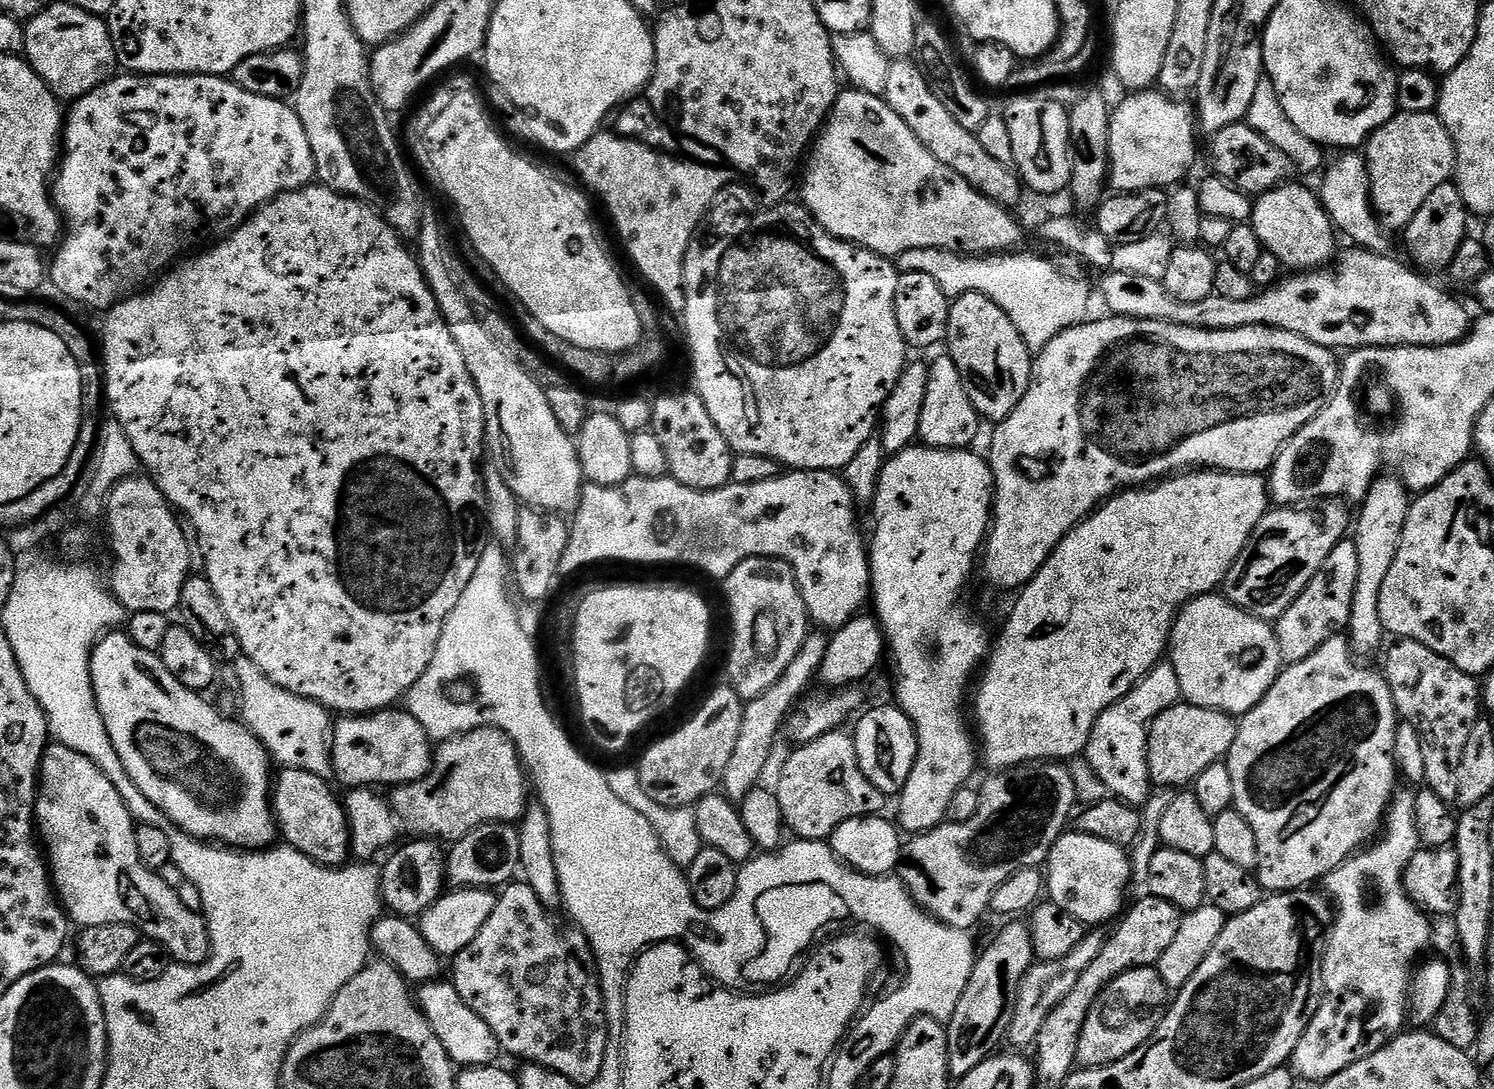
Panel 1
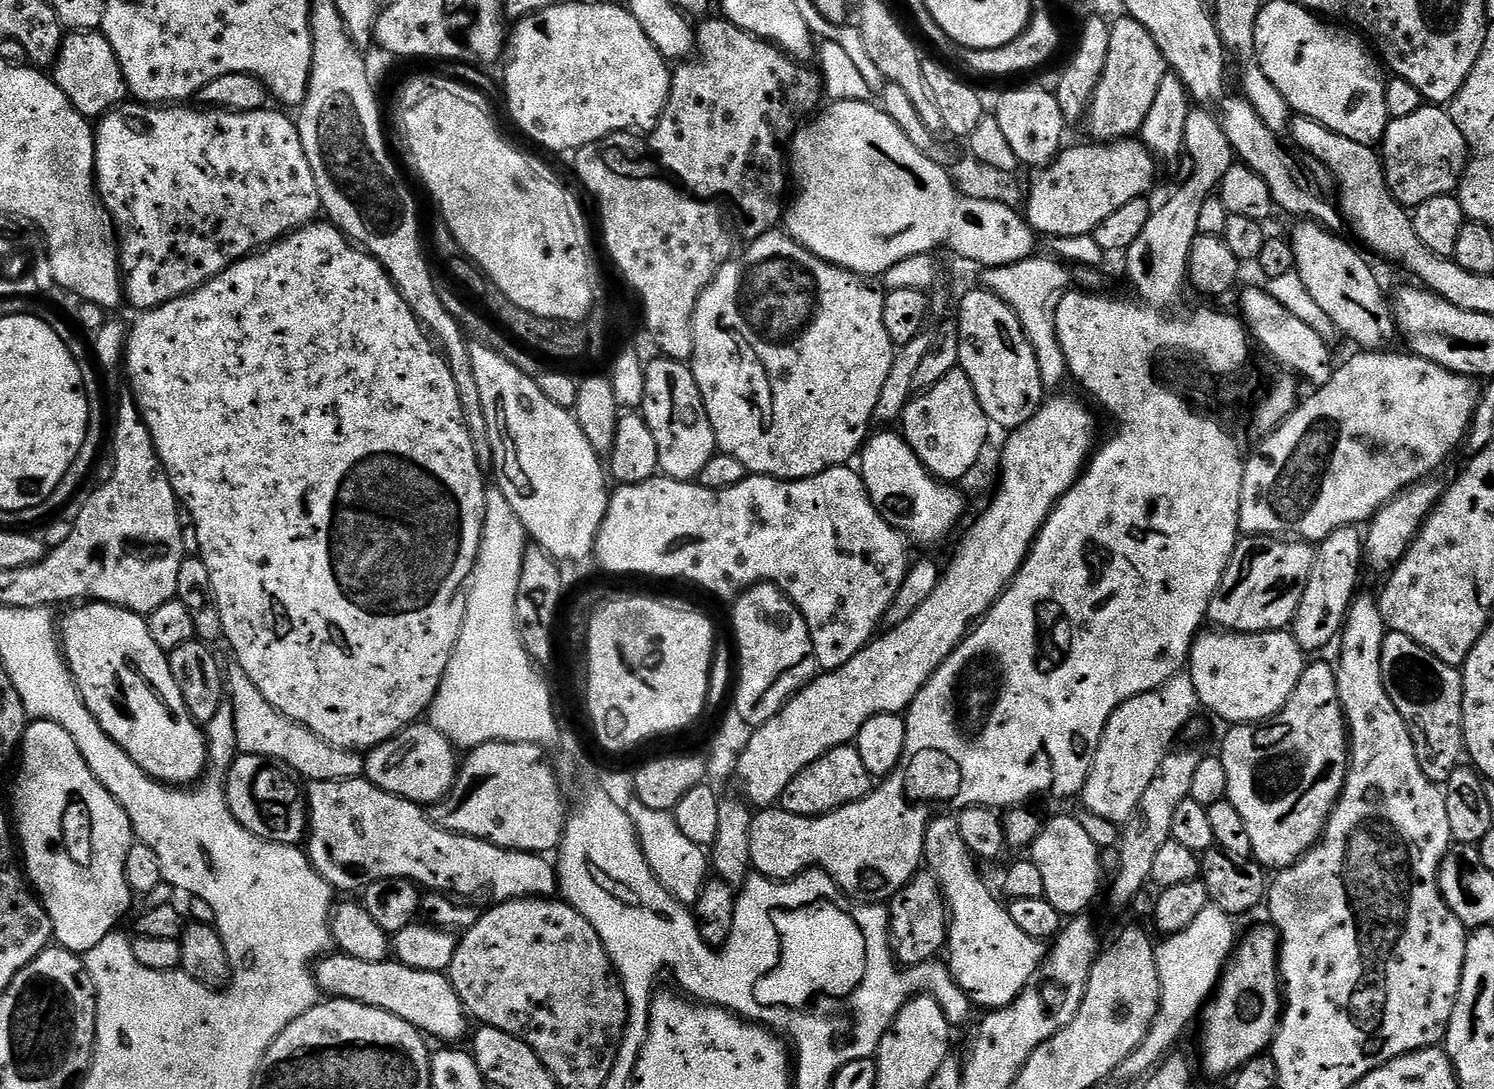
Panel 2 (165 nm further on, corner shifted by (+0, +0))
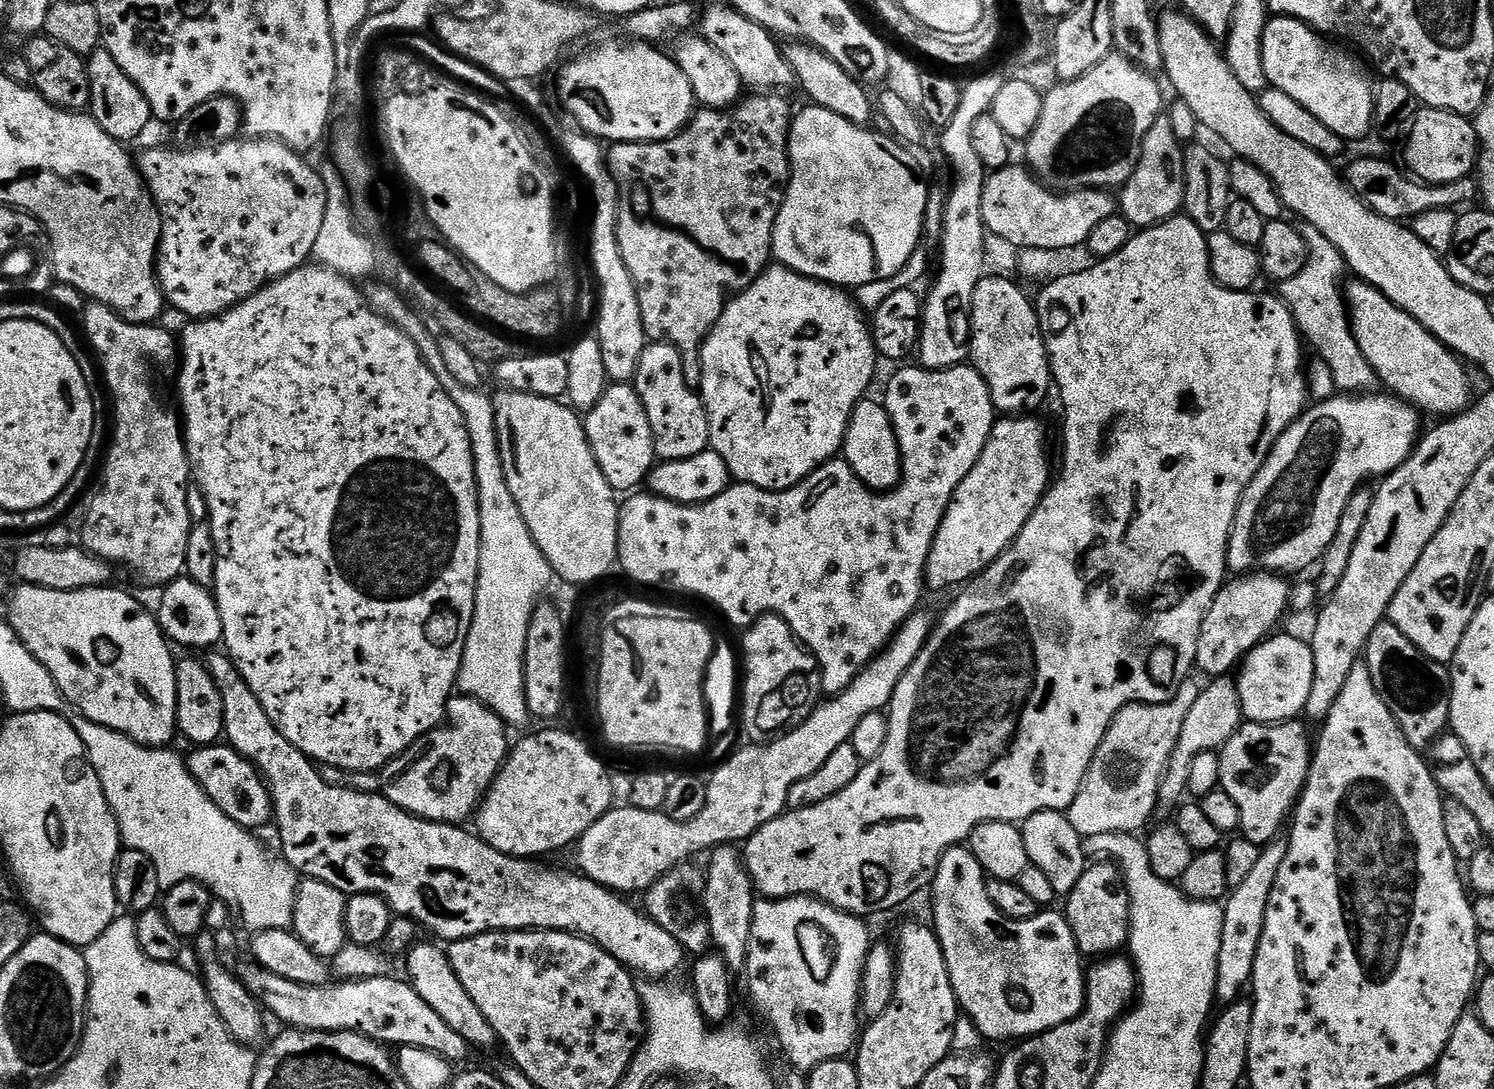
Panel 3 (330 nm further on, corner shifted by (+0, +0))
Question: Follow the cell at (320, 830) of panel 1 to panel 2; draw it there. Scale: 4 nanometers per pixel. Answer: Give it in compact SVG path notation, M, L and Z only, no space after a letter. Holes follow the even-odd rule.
M237 755L237 760L228 768L228 781L224 784L224 796L228 799L227 811L245 828L249 836L257 836L275 844L299 845L308 830L308 805L302 780L290 765L266 756Z

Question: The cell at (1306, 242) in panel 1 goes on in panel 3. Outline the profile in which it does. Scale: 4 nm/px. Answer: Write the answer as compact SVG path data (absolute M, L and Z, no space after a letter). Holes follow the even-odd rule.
M1359 278L1347 285L1346 299L1358 346L1376 371L1377 381L1385 384L1391 395L1399 396L1421 413L1433 412L1436 418L1459 416L1473 403L1472 384L1464 373L1461 357L1431 336L1406 310L1394 306L1386 294Z

